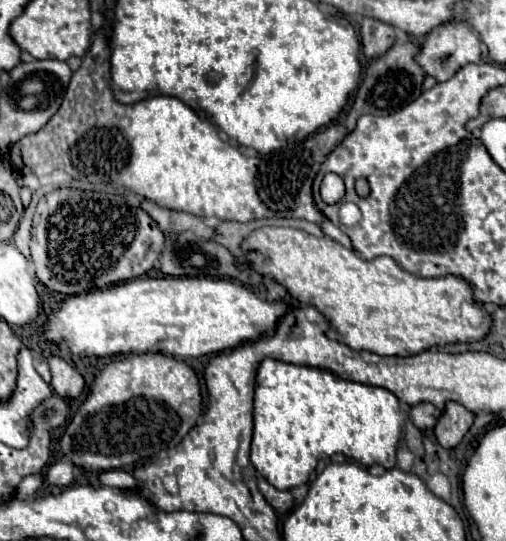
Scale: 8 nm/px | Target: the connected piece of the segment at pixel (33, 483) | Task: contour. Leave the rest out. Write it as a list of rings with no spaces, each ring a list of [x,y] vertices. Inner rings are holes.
[[[42,474],[26,476],[26,478],[18,484],[16,494],[18,494],[20,498],[30,498],[30,496],[34,496],[34,494],[36,494],[36,490],[42,486],[42,482],[44,482],[44,476],[42,476]]]

